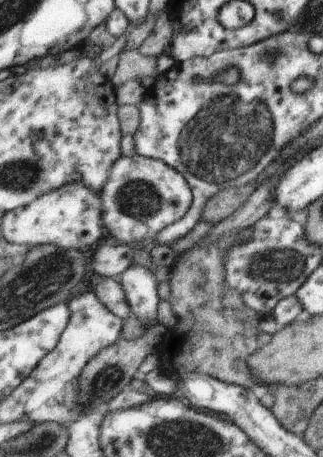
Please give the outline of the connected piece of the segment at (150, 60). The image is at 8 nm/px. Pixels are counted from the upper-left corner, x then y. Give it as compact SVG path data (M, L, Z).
M133 49L119 55L113 76L109 79L118 88L132 78L155 77L158 74L158 57L145 56Z

